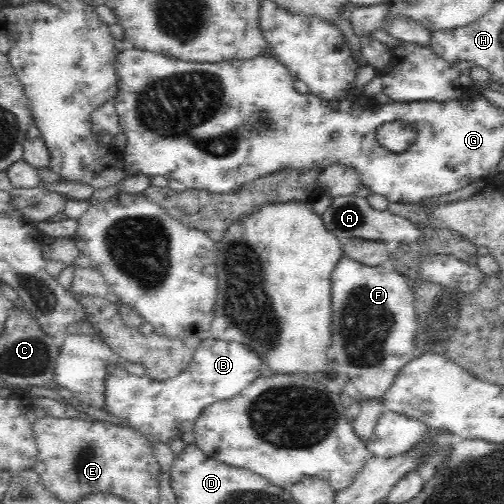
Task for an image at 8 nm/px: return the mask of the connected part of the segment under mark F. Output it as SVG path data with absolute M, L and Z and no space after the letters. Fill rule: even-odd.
M342 255L331 275L332 330L328 354L337 362L338 372L348 375L349 388L354 394L380 399L390 388L398 372L413 358L416 334L415 295L406 276L398 271L386 272L381 265L369 268Z

